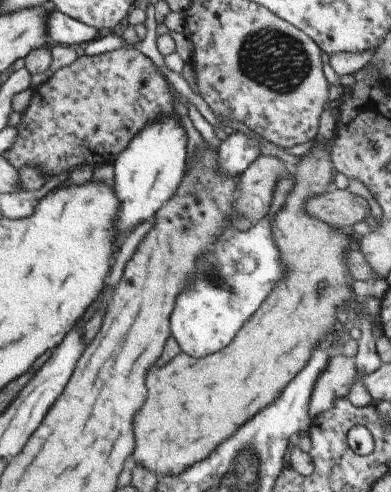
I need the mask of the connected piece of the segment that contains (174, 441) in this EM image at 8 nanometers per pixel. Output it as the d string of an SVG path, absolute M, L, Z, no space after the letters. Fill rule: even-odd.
M316 137L313 147L307 153L303 154L297 166L293 167L292 177L295 178L295 184L293 184L293 188L289 190L283 208L281 208L281 210L271 218L271 222L269 222L273 242L277 244L277 248L279 248L279 252L281 252L281 264L283 264L283 268L287 270L285 276L273 286L273 290L271 290L269 296L264 300L264 303L261 304L255 311L255 314L245 322L243 328L237 332L237 336L233 338L233 342L231 342L229 346L213 354L199 358L199 360L195 360L192 356L187 356L184 352L179 351L179 354L177 354L173 360L169 360L165 366L157 368L157 370L151 368L151 370L147 372L147 378L145 378L145 380L147 380L147 402L141 406L139 412L135 412L135 418L133 418L133 432L135 432L133 460L135 460L135 464L139 464L139 466L143 466L143 468L147 468L147 470L151 470L151 472L155 472L155 474L161 474L161 476L177 476L177 474L181 474L183 470L187 470L189 466L193 466L195 462L199 462L199 460L203 460L203 458L208 458L209 454L211 454L221 442L225 442L245 420L249 420L251 416L255 416L261 408L265 410L267 406L271 406L271 404L279 398L279 394L287 388L287 384L307 366L311 352L313 352L320 343L323 343L323 340L325 340L328 334L331 334L331 330L333 330L333 326L337 322L337 309L342 308L345 310L346 303L353 301L354 296L352 293L355 294L355 292L353 292L351 282L355 281L355 278L351 276L350 251L347 249L352 241L351 235L345 234L342 232L341 228L333 228L333 226L329 226L327 222L323 222L323 220L319 220L319 218L313 218L313 216L309 216L309 214L305 212L305 200L307 200L307 198L323 196L325 192L329 192L331 187L334 187L333 182L337 170L333 168L331 150L328 150L325 141L323 137Z

